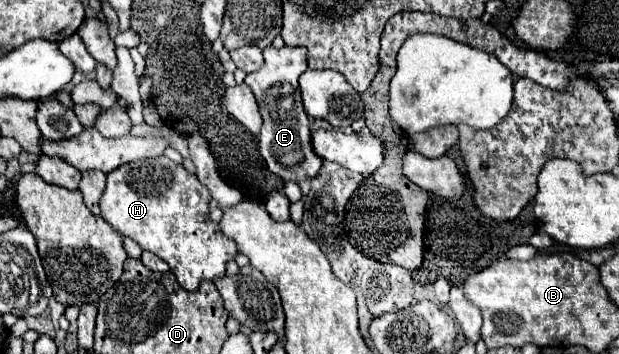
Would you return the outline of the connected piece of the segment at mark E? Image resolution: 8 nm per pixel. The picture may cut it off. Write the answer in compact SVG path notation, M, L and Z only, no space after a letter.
M282 47L264 49L264 65L246 75L244 83L252 89L258 99L258 107L264 119L260 131L260 155L266 161L268 169L282 177L284 181L300 183L304 179L312 179L318 175L322 159L314 155L310 147L310 129L308 117L302 107L298 75L306 71L306 47Z

